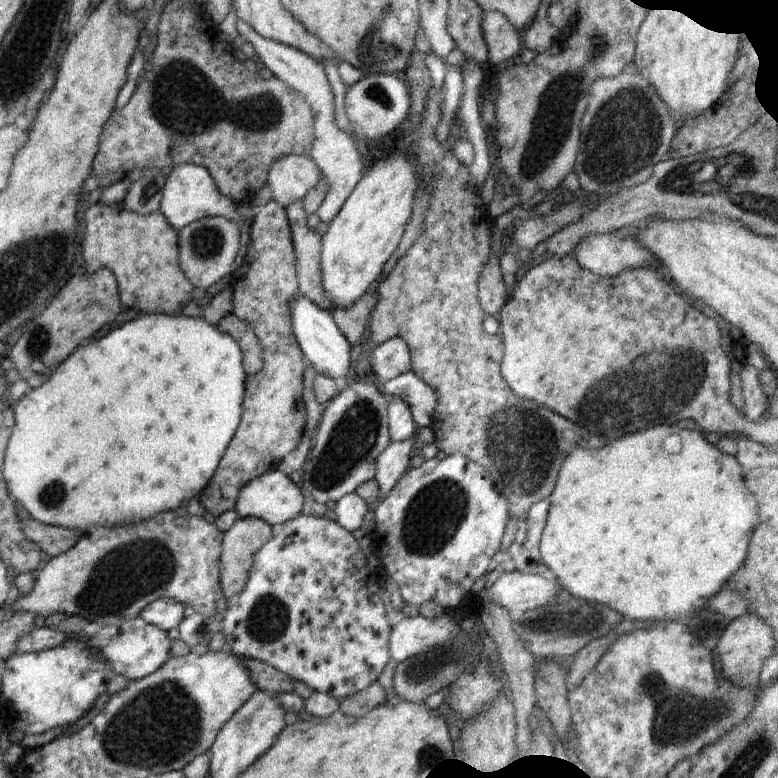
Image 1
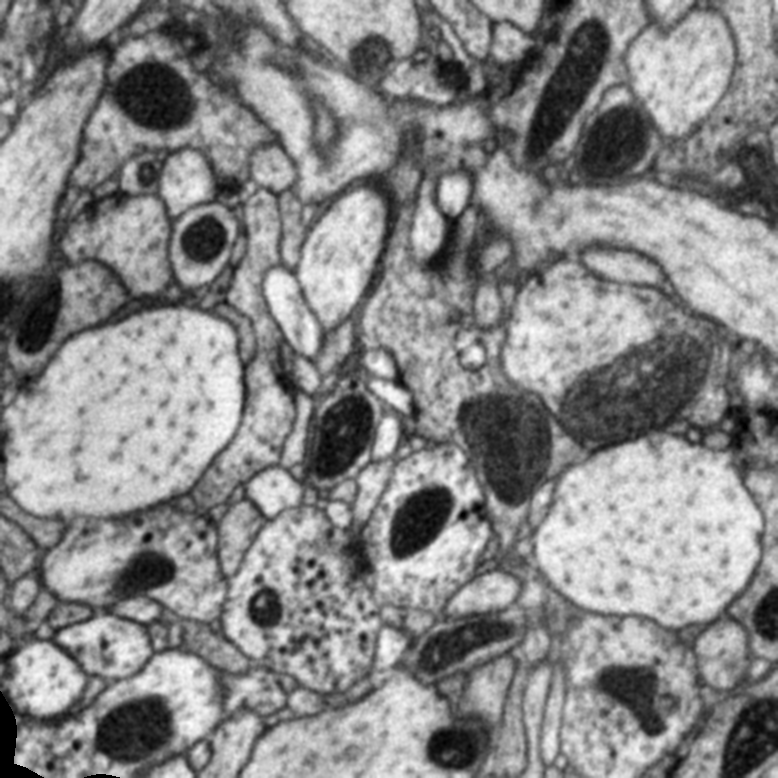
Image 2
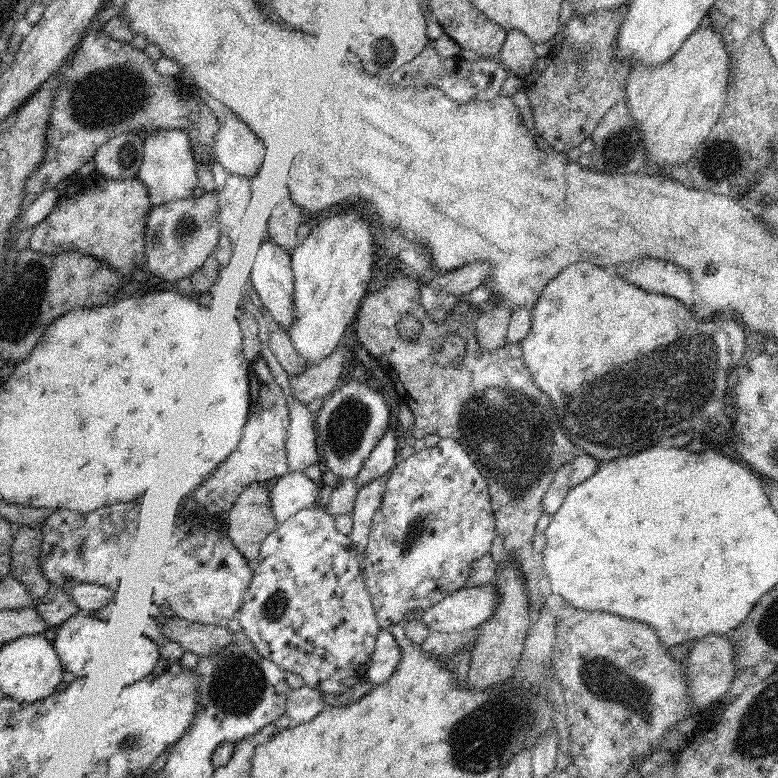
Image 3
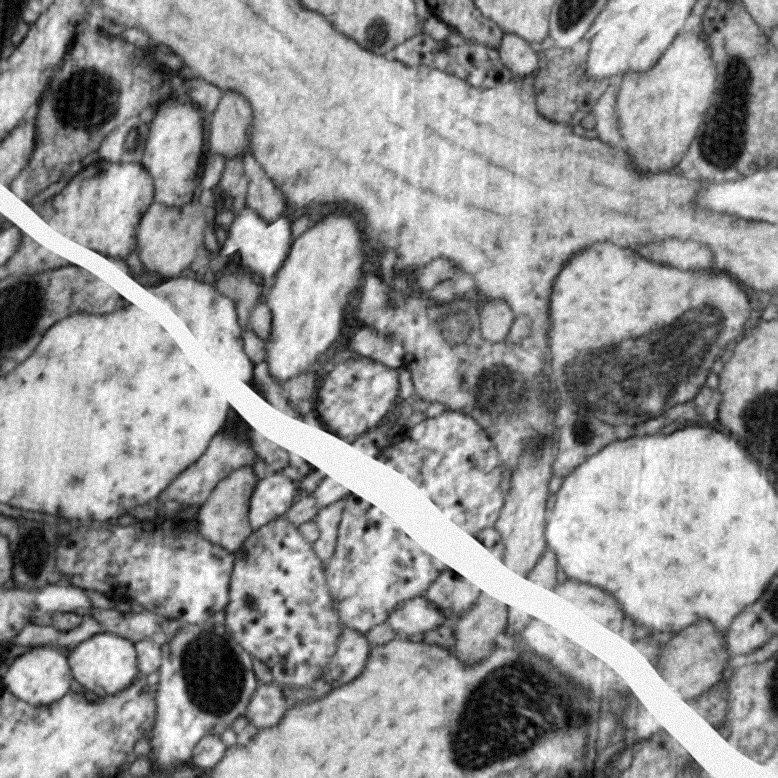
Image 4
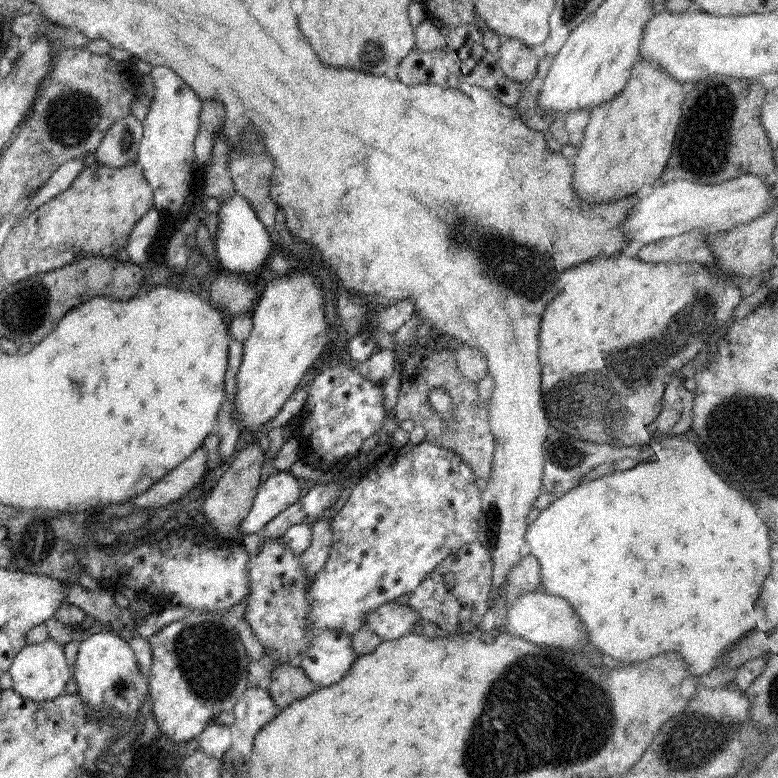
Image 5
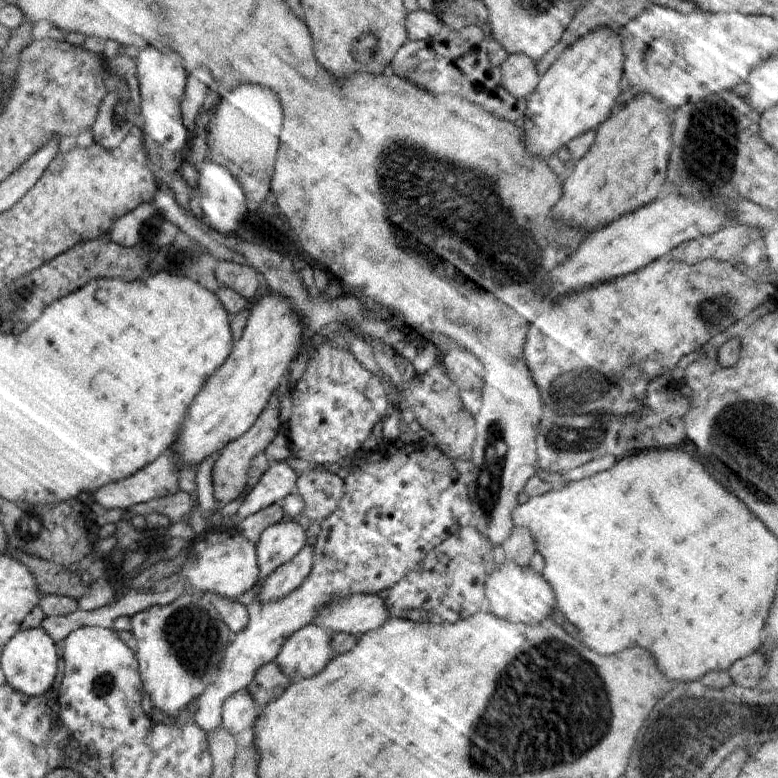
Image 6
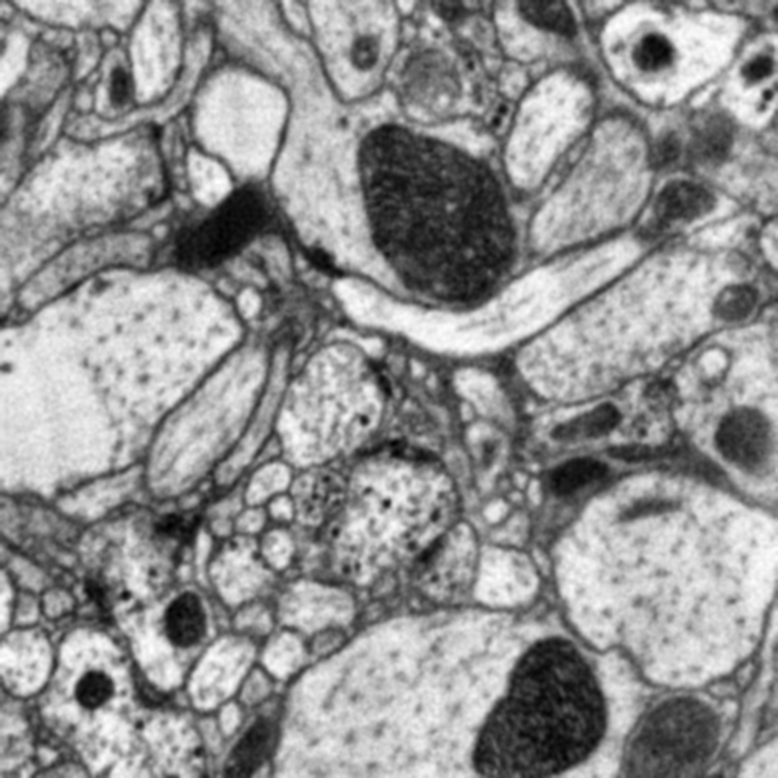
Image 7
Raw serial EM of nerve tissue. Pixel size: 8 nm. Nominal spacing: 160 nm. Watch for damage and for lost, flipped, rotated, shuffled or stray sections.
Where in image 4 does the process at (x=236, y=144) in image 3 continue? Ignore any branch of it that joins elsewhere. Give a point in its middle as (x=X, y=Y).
(x=231, y=124)

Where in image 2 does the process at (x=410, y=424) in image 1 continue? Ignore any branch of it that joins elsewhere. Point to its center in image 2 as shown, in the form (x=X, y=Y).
(x=387, y=439)

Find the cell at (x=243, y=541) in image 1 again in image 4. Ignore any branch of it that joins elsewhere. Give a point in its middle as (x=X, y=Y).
(x=223, y=518)

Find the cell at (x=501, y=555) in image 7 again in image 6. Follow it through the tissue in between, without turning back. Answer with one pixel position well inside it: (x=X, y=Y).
(x=519, y=595)

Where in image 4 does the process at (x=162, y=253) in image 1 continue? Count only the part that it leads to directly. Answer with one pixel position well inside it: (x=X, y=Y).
(x=99, y=210)

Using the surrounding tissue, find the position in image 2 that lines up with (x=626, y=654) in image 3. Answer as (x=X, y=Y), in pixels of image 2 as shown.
(x=615, y=650)

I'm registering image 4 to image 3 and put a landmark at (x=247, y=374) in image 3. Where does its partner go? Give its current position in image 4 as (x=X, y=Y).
(x=249, y=359)

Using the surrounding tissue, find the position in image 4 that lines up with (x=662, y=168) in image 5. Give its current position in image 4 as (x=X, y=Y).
(x=681, y=162)

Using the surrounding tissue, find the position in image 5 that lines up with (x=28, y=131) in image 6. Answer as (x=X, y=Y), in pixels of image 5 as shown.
(x=32, y=139)

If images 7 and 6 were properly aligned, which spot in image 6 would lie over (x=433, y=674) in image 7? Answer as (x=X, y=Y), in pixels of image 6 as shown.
(x=433, y=674)

